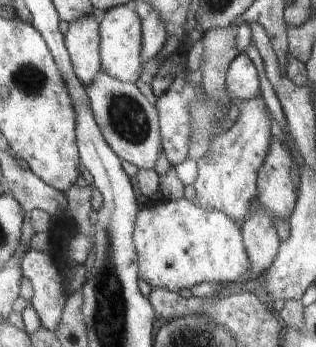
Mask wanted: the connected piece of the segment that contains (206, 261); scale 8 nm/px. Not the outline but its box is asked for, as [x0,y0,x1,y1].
[133,197,251,292]

